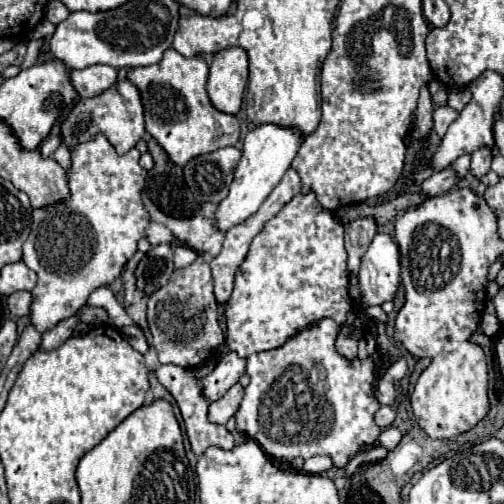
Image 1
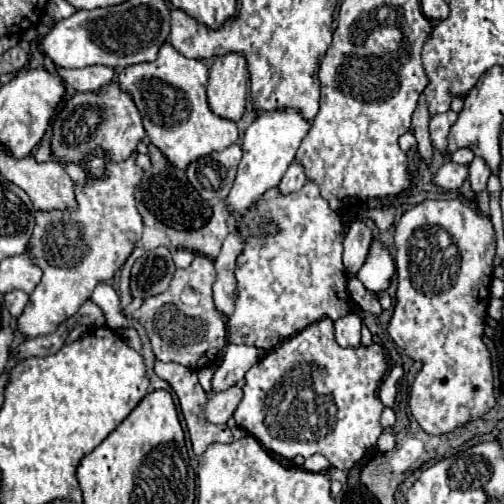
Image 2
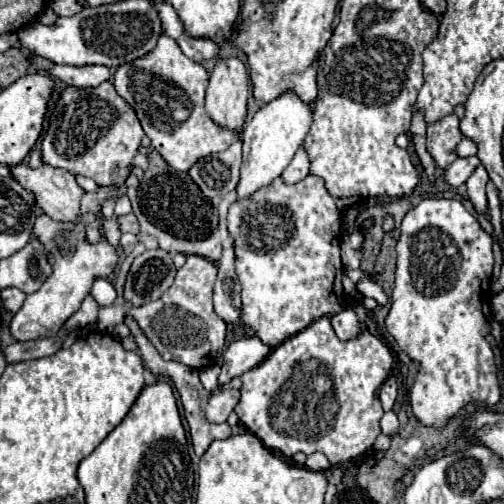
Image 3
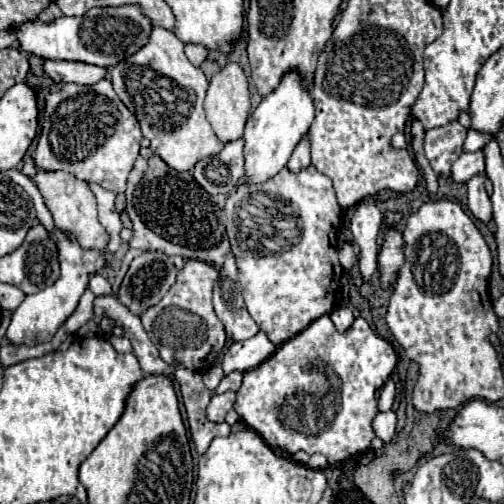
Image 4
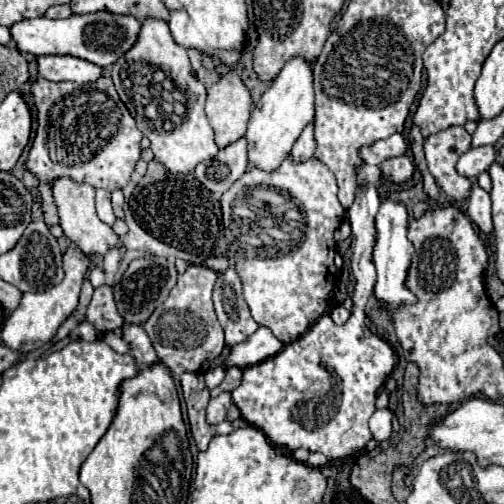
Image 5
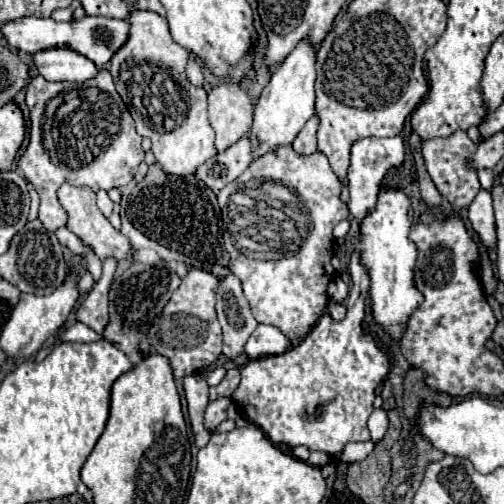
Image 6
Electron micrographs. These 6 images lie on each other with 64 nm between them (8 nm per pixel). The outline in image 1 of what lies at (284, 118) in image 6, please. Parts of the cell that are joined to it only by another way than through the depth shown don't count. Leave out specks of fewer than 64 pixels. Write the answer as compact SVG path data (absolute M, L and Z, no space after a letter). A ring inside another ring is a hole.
M264 124L258 128L252 128L244 138L242 158L236 166L234 180L230 186L230 194L218 204L214 226L220 232L228 232L230 228L244 224L254 212L258 212L260 204L266 200L266 196L272 192L272 188L282 180L286 170L292 164L292 158L296 156L298 148L302 144L302 134L294 128L280 128L274 124Z

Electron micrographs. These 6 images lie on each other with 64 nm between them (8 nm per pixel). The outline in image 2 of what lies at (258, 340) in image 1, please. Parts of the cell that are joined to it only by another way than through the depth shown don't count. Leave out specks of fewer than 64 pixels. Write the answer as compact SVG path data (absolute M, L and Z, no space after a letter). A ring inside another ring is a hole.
M306 182L302 190L288 196L280 196L276 188L268 190L252 210L236 218L236 224L246 236L246 246L236 264L236 304L232 316L228 316L230 344L248 344L268 352L290 336L302 332L312 322L322 318L338 320L350 312L350 296L346 288L348 276L342 264L346 230L340 216L330 210L328 202L320 196L314 182Z

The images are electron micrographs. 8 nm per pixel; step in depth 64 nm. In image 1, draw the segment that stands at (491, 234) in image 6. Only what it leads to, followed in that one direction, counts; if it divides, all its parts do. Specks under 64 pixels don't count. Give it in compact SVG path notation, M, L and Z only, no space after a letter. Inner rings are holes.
M484 146L476 152L472 152L472 164L470 164L470 172L480 178L490 170L490 162L492 162L492 154L490 154L490 146Z

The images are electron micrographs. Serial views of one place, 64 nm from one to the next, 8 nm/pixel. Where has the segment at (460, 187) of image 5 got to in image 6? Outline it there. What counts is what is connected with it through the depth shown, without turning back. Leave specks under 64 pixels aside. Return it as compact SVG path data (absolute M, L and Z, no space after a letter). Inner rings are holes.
M456 130L446 138L432 138L426 140L422 144L422 154L424 154L424 162L428 168L430 178L434 180L436 188L440 190L440 194L454 206L454 208L464 208L468 206L476 192L480 190L480 182L476 178L476 172L466 168L466 158L472 156L476 150L476 144L468 138L468 134L464 130Z

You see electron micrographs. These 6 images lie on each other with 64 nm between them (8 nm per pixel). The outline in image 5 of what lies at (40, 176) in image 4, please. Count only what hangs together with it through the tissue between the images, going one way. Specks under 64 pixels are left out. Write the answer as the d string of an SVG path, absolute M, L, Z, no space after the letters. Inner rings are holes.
M60 176L60 180L52 180L52 196L54 204L58 208L58 218L60 226L64 230L64 236L76 244L84 254L94 254L94 256L104 256L110 246L120 246L120 238L116 232L100 222L96 216L94 208L94 188L90 184L78 184L74 180L68 180L68 176Z

